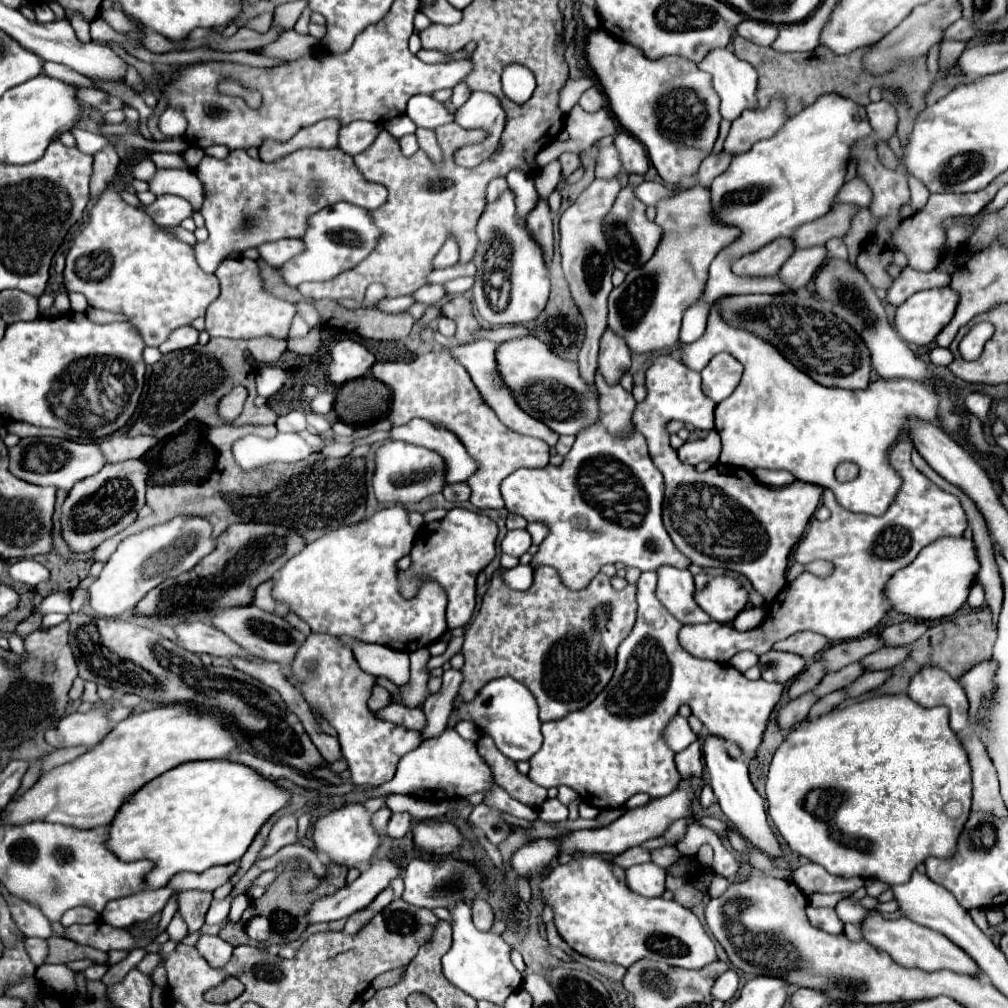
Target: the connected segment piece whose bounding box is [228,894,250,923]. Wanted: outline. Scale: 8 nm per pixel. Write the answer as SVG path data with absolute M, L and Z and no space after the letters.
M241 894L233 900L228 915L228 918L231 922L234 923L240 920L244 910L248 907L248 904L250 903L250 899L249 902L248 899L249 897L247 898L246 894Z

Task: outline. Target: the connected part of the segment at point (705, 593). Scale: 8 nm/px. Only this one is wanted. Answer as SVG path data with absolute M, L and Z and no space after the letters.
M714 577L702 591L696 591L698 605L718 623L732 623L746 607L748 593L732 577Z

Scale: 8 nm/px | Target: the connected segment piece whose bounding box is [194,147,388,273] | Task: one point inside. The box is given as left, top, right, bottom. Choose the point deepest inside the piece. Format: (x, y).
(277, 198)

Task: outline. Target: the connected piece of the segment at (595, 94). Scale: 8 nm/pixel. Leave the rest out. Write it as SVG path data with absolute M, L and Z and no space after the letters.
M594 85L594 87L590 87L588 91L582 93L578 105L582 105L586 111L598 111L606 105L606 95L602 95L602 93L604 93L602 87Z

